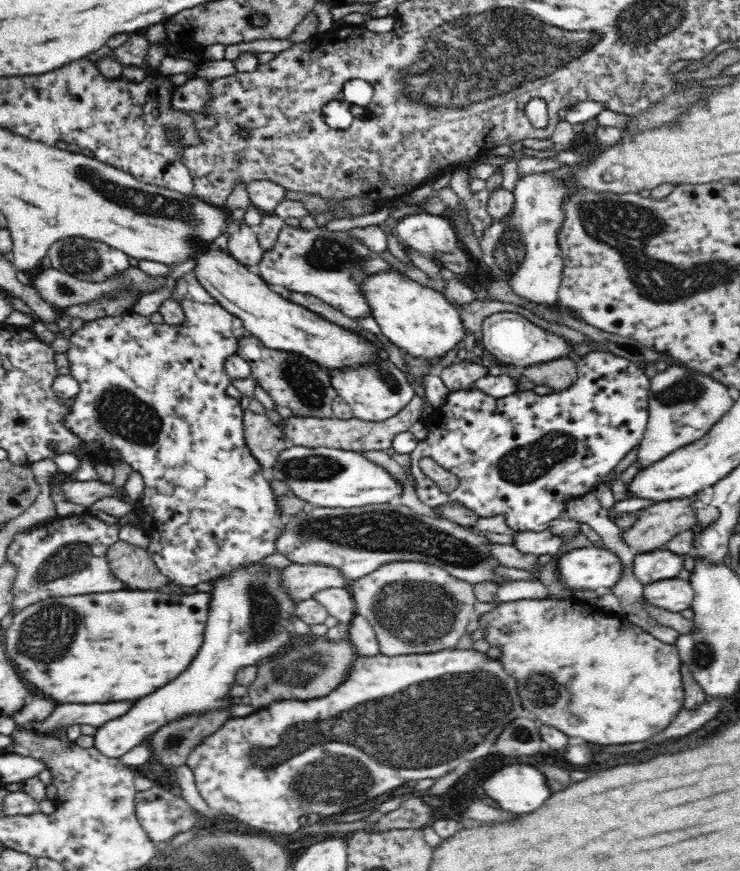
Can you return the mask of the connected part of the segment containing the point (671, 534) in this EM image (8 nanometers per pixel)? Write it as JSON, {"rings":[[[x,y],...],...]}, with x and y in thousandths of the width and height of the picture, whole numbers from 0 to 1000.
{"rings":[[[941,569],[935,572],[924,572],[924,574],[903,574],[903,576],[884,577],[880,581],[861,586],[857,588],[858,602],[847,608],[839,611],[839,618],[846,626],[854,631],[859,631],[859,637],[874,636],[889,633],[891,630],[899,629],[908,618],[912,618],[916,613],[931,611],[935,605],[941,603],[941,596],[936,594],[936,584],[932,583],[932,577],[942,573]]]}

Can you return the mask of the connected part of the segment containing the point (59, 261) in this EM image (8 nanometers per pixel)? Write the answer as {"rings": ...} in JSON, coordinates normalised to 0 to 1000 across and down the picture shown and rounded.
{"rings":[[[89,272],[64,289],[73,310],[105,320],[134,323],[176,304],[174,294],[154,284],[114,272]]]}

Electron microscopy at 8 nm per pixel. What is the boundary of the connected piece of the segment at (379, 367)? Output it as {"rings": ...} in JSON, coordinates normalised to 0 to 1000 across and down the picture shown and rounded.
{"rings":[[[515,403],[504,414],[449,424],[445,435],[455,455],[473,465],[477,478],[493,483],[511,485],[527,480],[561,455],[558,441],[551,437],[549,428],[527,412],[523,403]]]}

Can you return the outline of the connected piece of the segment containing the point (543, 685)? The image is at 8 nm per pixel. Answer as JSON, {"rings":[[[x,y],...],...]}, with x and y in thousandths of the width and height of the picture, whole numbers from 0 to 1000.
{"rings":[[[736,687],[734,689],[703,689],[689,691],[676,691],[665,700],[642,707],[646,716],[654,723],[654,737],[659,742],[676,745],[676,754],[673,761],[681,767],[681,772],[686,773],[697,782],[700,794],[703,794],[704,809],[711,817],[716,817],[722,824],[727,824],[732,831],[738,834],[751,834],[751,838],[757,838],[759,843],[765,843],[768,847],[789,847],[800,854],[811,854],[811,856],[843,856],[843,854],[859,854],[859,852],[873,852],[889,843],[895,843],[905,829],[916,822],[916,817],[922,815],[924,808],[924,790],[922,790],[922,775],[916,772],[920,757],[912,741],[900,739],[864,719],[854,716],[841,707],[819,708],[814,707],[811,701],[804,697],[799,697],[786,691],[781,691],[776,687],[751,688]]]}

